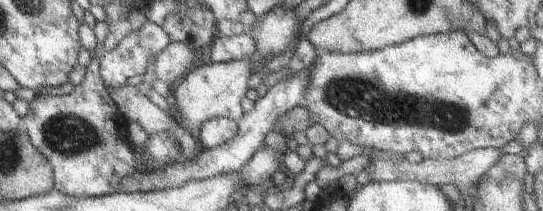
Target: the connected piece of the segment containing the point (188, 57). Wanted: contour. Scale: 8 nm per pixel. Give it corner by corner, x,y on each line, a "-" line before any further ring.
169,42
156,53
153,77
173,86
195,64
195,47
187,43

